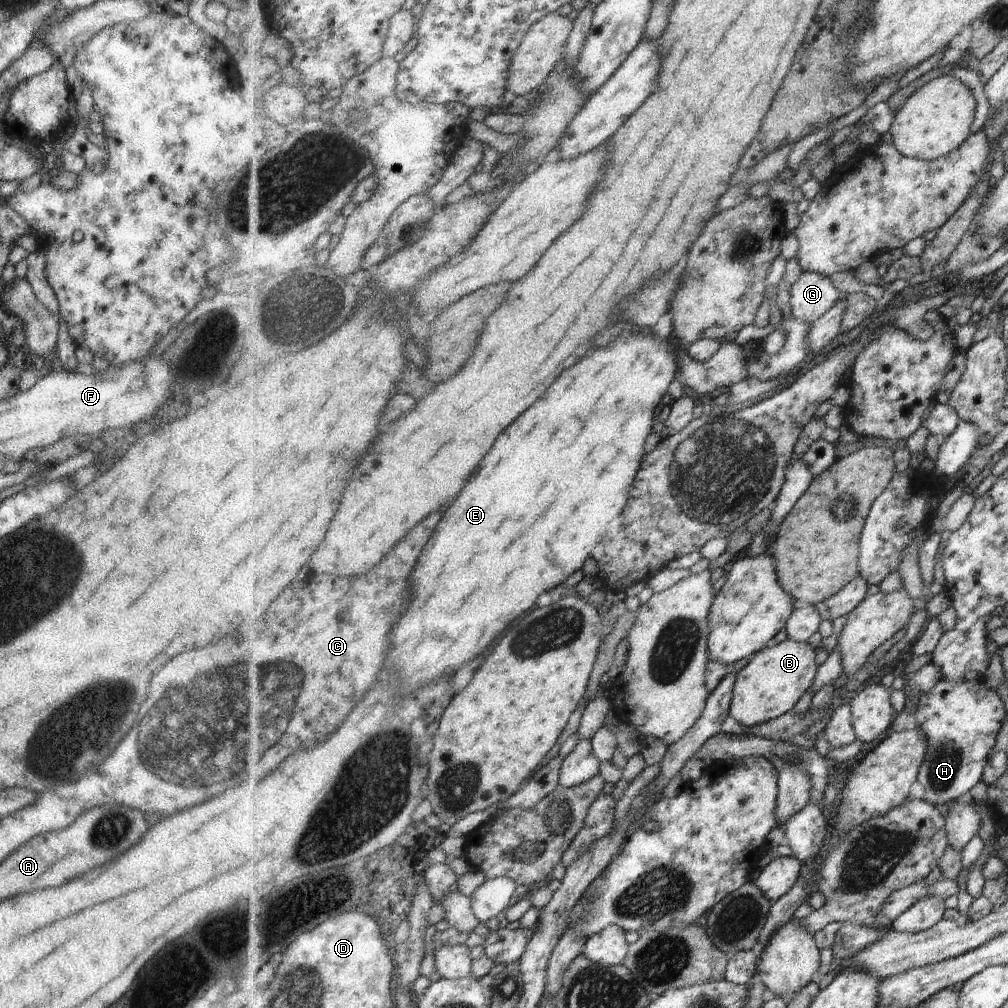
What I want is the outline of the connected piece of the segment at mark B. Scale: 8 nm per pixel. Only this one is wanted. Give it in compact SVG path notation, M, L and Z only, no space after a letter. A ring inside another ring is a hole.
M789 638L760 650L746 661L745 667L738 672L730 716L749 729L793 710L803 694L812 688L820 667L815 662L814 648L805 641Z

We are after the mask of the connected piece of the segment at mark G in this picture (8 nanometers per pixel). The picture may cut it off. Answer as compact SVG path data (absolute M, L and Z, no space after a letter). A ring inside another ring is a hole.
M803 271L790 287L793 316L814 323L843 296L828 275L816 271Z

